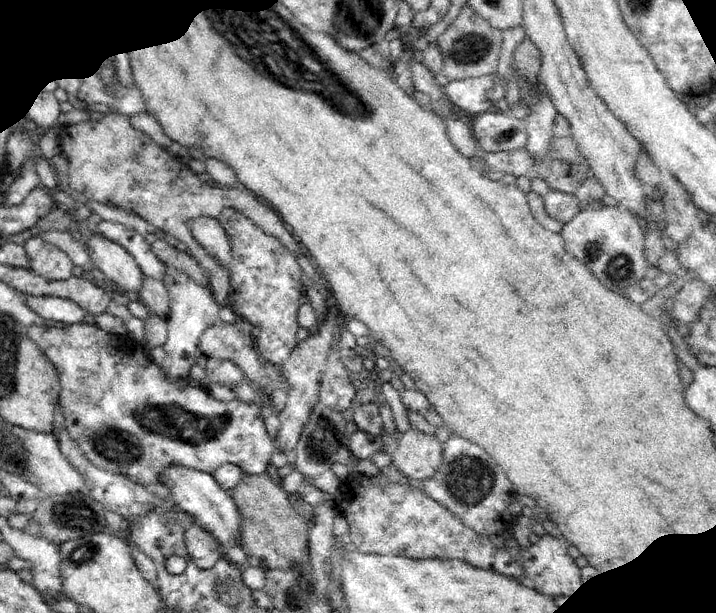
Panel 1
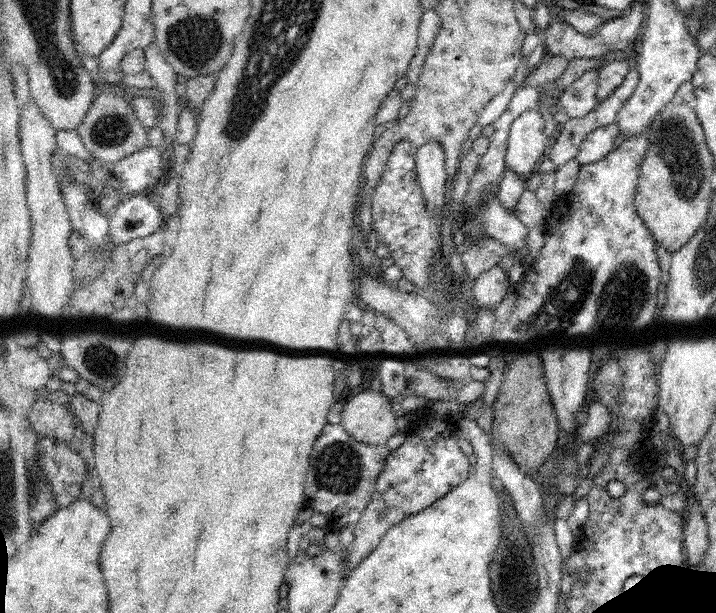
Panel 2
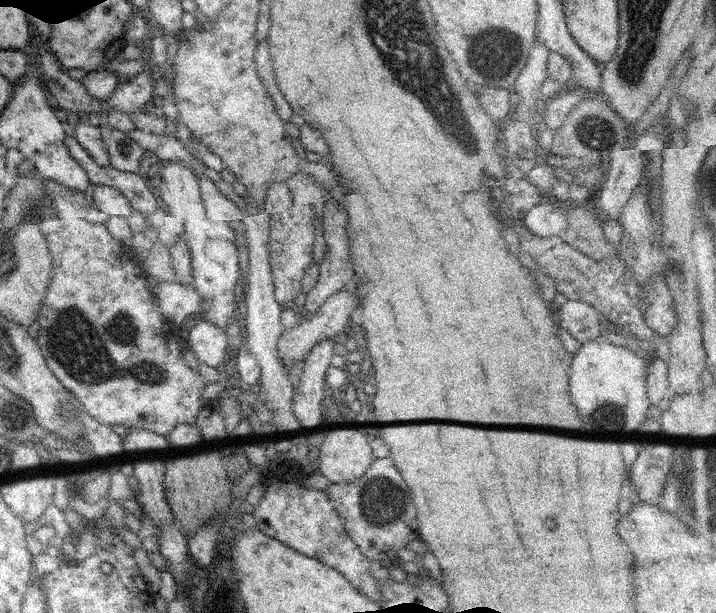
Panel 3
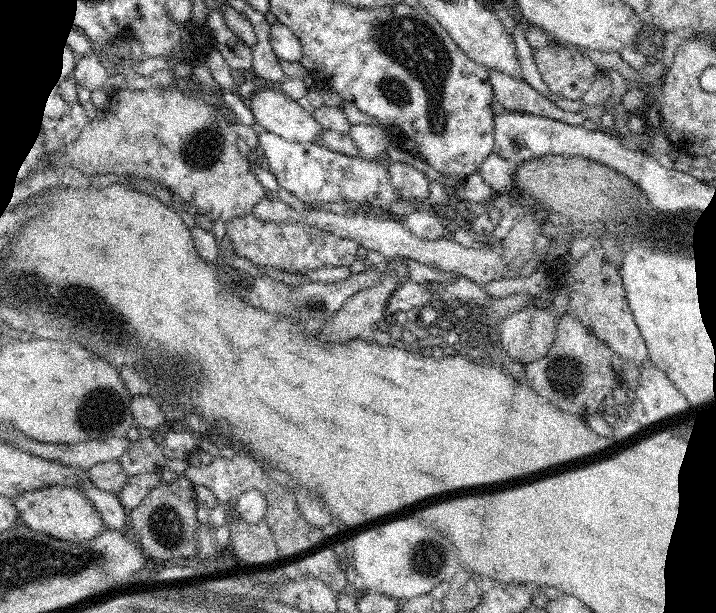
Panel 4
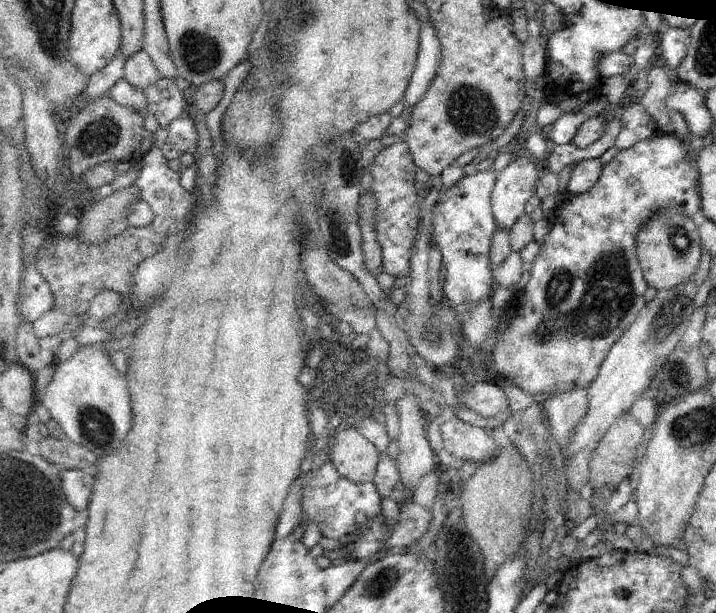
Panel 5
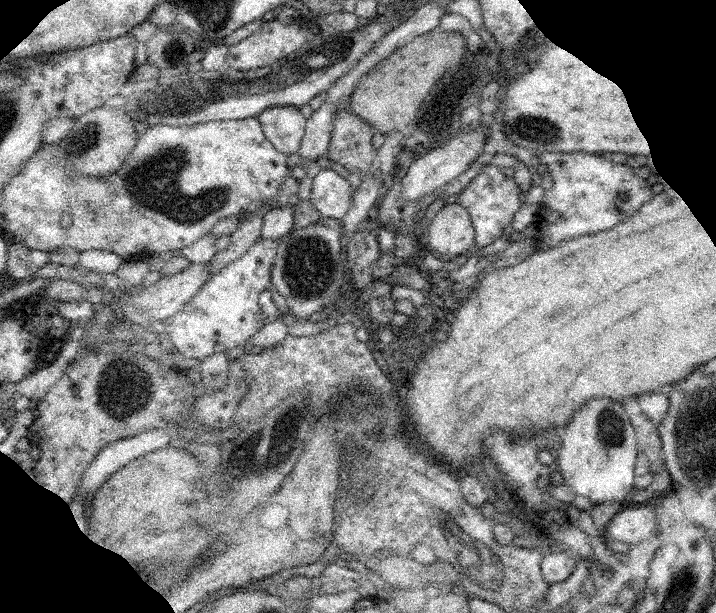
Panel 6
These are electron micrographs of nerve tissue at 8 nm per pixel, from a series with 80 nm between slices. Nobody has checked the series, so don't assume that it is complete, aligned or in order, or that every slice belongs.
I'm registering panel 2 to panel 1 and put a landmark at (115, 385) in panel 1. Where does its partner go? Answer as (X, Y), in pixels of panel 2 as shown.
(592, 241)

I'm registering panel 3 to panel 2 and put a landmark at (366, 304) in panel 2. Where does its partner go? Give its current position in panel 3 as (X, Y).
(334, 333)

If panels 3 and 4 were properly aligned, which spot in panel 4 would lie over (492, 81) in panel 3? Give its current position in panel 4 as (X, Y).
(124, 412)

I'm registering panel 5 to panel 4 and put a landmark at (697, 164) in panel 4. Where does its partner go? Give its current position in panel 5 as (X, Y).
(539, 598)

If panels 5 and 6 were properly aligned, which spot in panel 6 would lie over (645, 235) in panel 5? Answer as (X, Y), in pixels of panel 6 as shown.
(94, 178)

